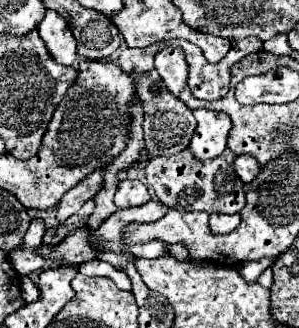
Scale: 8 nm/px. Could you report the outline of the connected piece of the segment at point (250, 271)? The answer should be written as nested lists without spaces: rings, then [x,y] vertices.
[[[265,258],[265,260],[259,260],[259,262],[243,262],[243,264],[237,266],[237,270],[247,282],[257,282],[257,278],[263,274],[263,270],[271,264],[273,264],[273,260]]]

